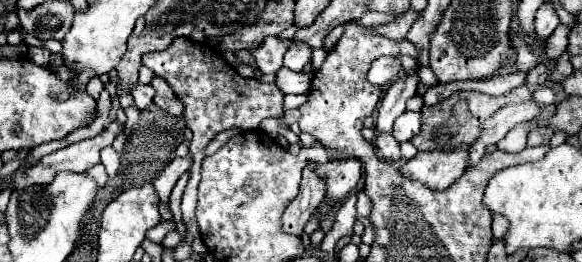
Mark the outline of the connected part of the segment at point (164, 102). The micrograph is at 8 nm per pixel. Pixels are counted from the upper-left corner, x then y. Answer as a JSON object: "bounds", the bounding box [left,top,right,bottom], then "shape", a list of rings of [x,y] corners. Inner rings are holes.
{"bounds":[151,77,183,117],"shape":[[[155,77],[153,81],[151,81],[151,85],[155,87],[155,91],[157,91],[157,95],[155,95],[155,103],[163,109],[163,111],[167,111],[167,113],[171,113],[171,115],[175,115],[175,117],[183,117],[183,105],[181,105],[181,101],[177,99],[177,95],[169,89],[169,85],[161,79],[161,77]]]}

